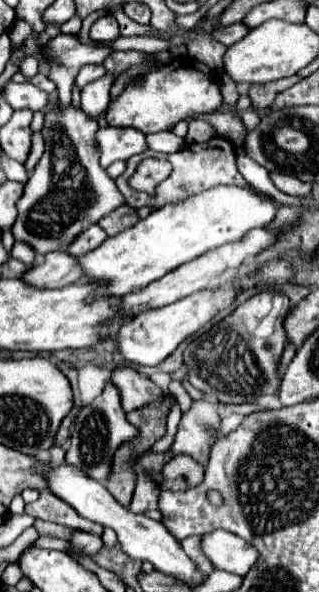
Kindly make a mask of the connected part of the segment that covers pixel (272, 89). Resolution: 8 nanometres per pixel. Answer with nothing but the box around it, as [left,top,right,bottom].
[249,75,301,111]

